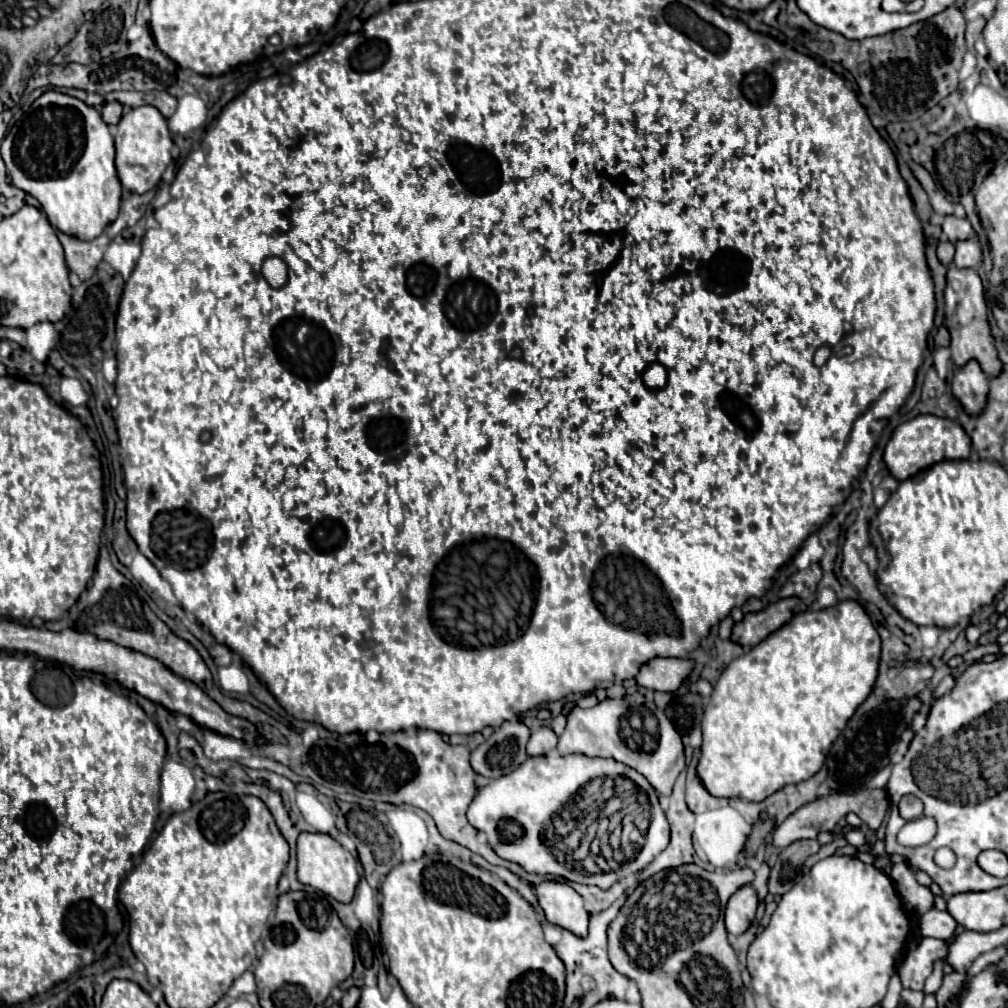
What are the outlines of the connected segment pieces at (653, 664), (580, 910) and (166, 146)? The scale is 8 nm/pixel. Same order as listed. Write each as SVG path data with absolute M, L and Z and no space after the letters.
M654 659L642 665L636 675L636 683L654 691L676 691L690 675L692 665L694 661L686 659Z
M544 881L534 889L550 923L568 929L578 937L588 935L590 913L584 907L584 899L570 885Z
M152 105L128 109L122 115L120 123L116 125L114 141L116 141L116 169L118 169L120 183L124 189L132 193L142 195L150 191L152 187L156 187L160 183L164 169L168 167L168 163L173 161L170 151L174 143L172 143L166 119Z

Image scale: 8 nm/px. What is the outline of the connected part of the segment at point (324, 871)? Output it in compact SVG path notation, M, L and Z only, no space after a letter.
M302 833L298 837L298 879L304 885L324 891L340 903L350 903L360 881L358 861L338 841L322 833Z

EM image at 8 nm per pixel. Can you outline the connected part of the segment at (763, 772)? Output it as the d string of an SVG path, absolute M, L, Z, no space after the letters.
M852 599L840 601L828 609L798 613L798 617L794 617L794 621L790 621L790 625L784 625L782 629L778 629L778 633L772 633L770 637L766 637L766 641L758 643L754 649L750 649L742 657L734 659L720 675L720 679L714 687L714 693L712 693L712 701L710 701L708 709L704 711L704 719L702 719L704 743L702 743L702 755L698 761L698 777L702 777L702 783L706 785L706 789L714 797L740 797L746 801L764 801L768 795L772 795L774 791L782 789L788 783L800 783L804 779L810 779L814 773L820 771L834 739L846 727L848 719L856 713L856 709L870 695L872 685L878 677L878 663L880 663L880 635L874 629L864 607Z

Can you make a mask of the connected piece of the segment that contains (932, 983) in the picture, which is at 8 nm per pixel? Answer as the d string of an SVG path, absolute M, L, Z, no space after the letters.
M938 960L938 963L934 965L934 971L932 971L932 975L926 979L926 985L924 985L924 993L928 995L928 993L936 993L938 991L938 987L942 985L942 977L944 977L944 973L942 973L942 963L941 960Z

